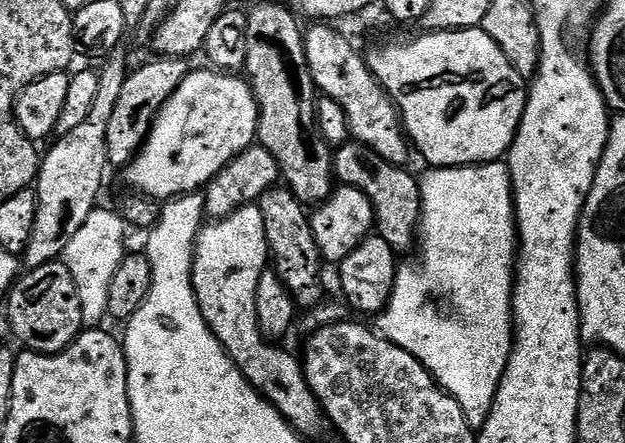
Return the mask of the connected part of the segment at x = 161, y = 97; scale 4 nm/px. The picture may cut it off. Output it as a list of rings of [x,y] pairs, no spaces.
[[[159,57],[148,65],[143,65],[139,70],[128,76],[125,87],[121,87],[121,96],[117,98],[117,107],[109,118],[109,139],[107,140],[107,160],[112,166],[126,167],[138,156],[147,137],[151,134],[151,127],[155,118],[178,87],[186,79],[189,66],[186,60],[178,57]]]

